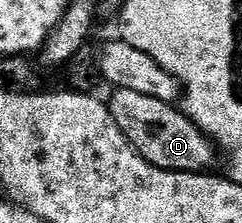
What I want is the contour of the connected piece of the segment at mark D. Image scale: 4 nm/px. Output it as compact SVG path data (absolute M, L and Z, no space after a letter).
M117 89L107 99L111 117L115 117L115 125L123 129L127 141L151 165L164 171L195 171L205 173L213 163L214 140L203 134L191 122L184 110L172 103L155 101L155 97L143 97L143 93L135 93L135 89Z

